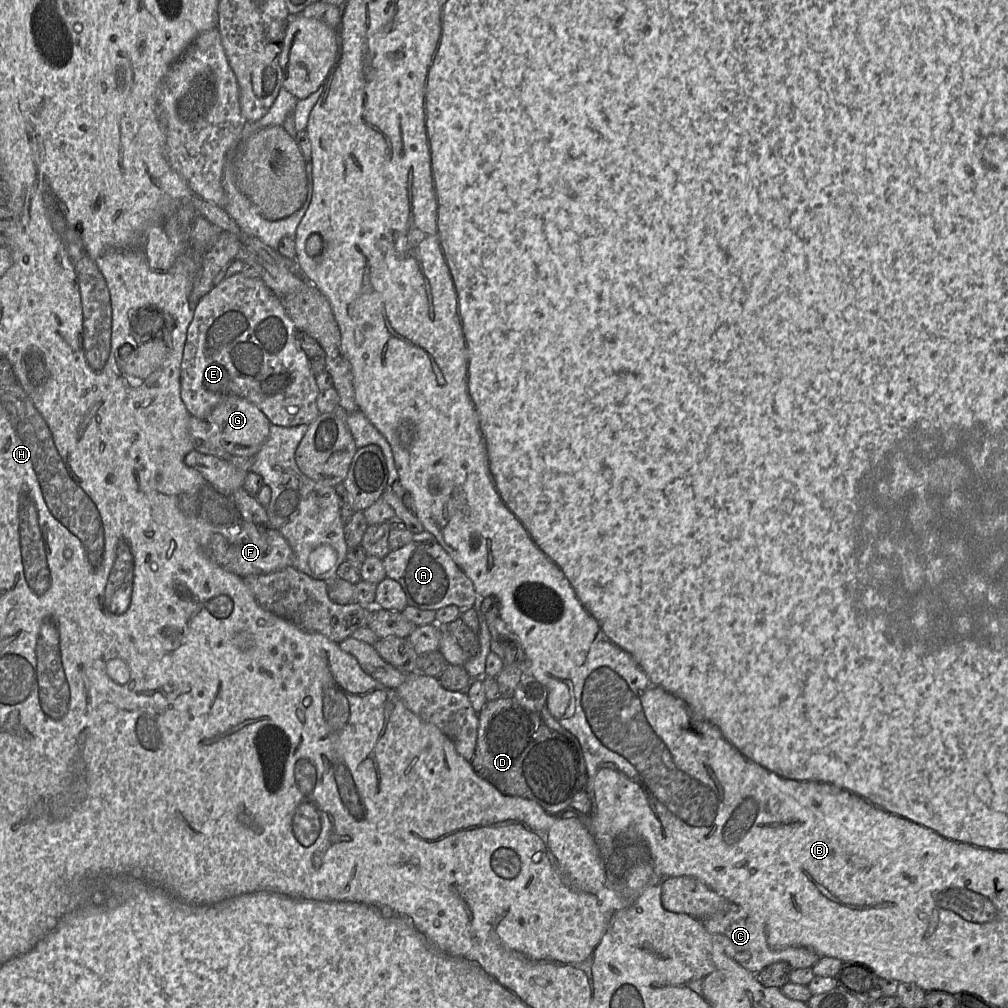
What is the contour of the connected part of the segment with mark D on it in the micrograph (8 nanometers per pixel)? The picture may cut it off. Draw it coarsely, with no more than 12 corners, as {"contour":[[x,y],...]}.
{"contour":[[512,698],[478,715],[473,771],[555,815],[585,791],[580,743]]}

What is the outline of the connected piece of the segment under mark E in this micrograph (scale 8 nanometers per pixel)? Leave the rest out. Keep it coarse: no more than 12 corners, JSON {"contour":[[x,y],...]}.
{"contour":[[236,273],[197,303],[181,398],[309,425],[320,390],[281,298]]}

